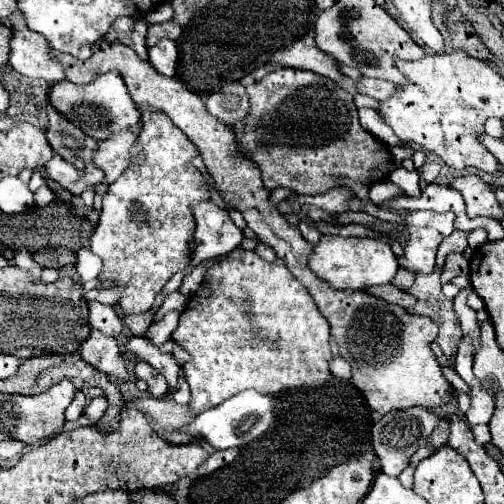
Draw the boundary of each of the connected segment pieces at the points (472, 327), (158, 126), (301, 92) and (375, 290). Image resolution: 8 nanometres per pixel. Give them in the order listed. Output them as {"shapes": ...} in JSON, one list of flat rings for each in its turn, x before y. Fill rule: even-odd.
{"shapes":[[[463,289,453,299,453,309,455,309,455,315,457,315,457,321,461,325,463,335,471,335,471,333,475,333,479,329,479,325,477,325,477,313,467,307,467,301,465,301,467,293,469,293,469,289]],[[151,105,139,107,141,113,141,131,137,133,137,141,131,149,133,159,143,153,143,163,131,165,115,183,109,185,103,195,103,209,99,225,91,237,91,251,103,259,101,277,105,281,113,281,115,285,125,285,125,291,119,299,119,305,125,313,143,313,151,309,157,293,165,287,171,275,179,269,185,269,189,259,193,257,193,233,195,219,189,209,195,201,207,201,209,193,203,189,203,175,191,165,199,153,193,143,157,109]],[[277,69,273,73,267,73,261,81,249,85,247,95,251,105,249,113,243,121,237,121,233,125,233,133,239,151,243,151,245,157,261,171,265,189,273,191,277,187,283,187,299,195,321,195,335,187,341,187,343,179,371,187,373,183,387,179,395,171,389,149,359,125,353,95,343,91,335,81,309,71]],[[391,283,379,285,379,287,367,287,365,291,369,295,373,295,373,297,379,297,379,299,383,299,387,303,393,303,393,305,399,305,399,307,405,307,405,309,409,309,409,307,415,305,415,297,411,297,407,291,397,289]]]}

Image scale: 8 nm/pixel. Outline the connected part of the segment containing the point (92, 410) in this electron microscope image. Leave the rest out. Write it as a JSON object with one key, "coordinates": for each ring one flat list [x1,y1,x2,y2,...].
{"coordinates":[[93,397,91,403,85,409,85,417,89,417,89,419,101,419,103,413,107,411,107,405,109,403,107,403,105,397]]}

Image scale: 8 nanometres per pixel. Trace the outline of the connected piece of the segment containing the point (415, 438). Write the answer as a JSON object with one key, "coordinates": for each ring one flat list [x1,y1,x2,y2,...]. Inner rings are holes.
{"coordinates":[[411,407,403,411,391,411,383,415,375,425,373,425,373,449,381,461,381,471,387,473,389,477,399,477,399,473,407,467,411,455,415,449,425,445,429,439,431,431,437,427,439,417,425,407]]}

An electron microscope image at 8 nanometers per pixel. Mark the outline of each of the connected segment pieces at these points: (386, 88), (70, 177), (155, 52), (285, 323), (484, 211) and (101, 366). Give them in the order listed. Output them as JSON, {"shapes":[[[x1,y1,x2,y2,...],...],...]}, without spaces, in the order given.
{"shapes":[[[361,75,361,77,355,81,355,89,357,89,359,93,365,93,365,95,369,95,369,97,375,97,377,101,383,101,383,99,387,99,387,97,393,95,395,85,389,83,389,81,371,79,371,77,363,77,363,75]],[[55,155,53,159,49,159,49,161,45,163,45,171,47,171,47,175,49,175,53,181,57,181,63,189,69,187,73,181,79,179,77,169,73,169,73,165,65,163,59,155]],[[159,39,151,49,149,49,149,63,161,73,161,75,175,75,177,67,177,47,171,39]],[[235,249,225,259,217,261,205,273,201,291,189,297,173,339,191,355,191,363,183,365,183,375,191,387,191,415,213,409,225,399,247,389,277,393,281,389,299,389,305,385,317,387,329,379,329,323,321,315,305,285,279,257,273,263,267,263,253,251]],[[477,175,451,177,451,179,447,179,447,185,463,195,469,217,491,217,497,221,503,219,503,211,495,199,491,187,481,177,477,177]],[[91,331,89,339,79,349,81,357,91,363,97,371,105,373,115,381,127,381,129,373,115,337,107,337,101,331]]]}

